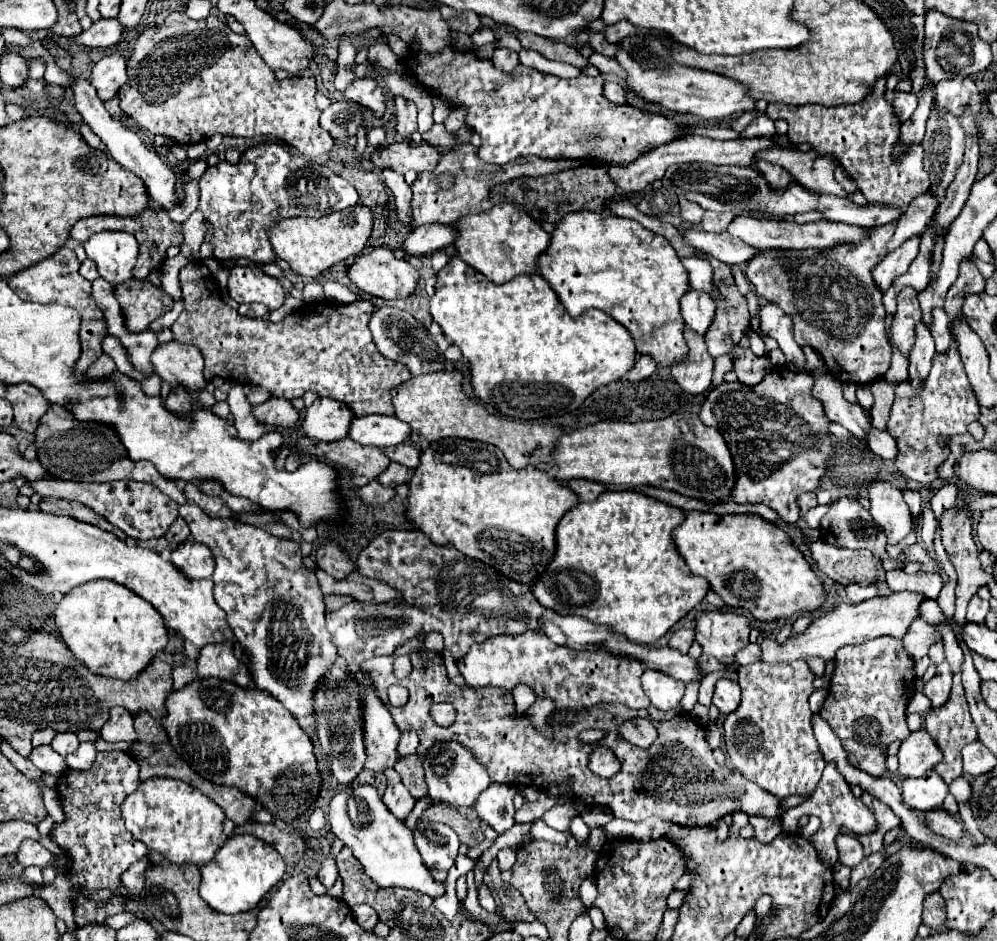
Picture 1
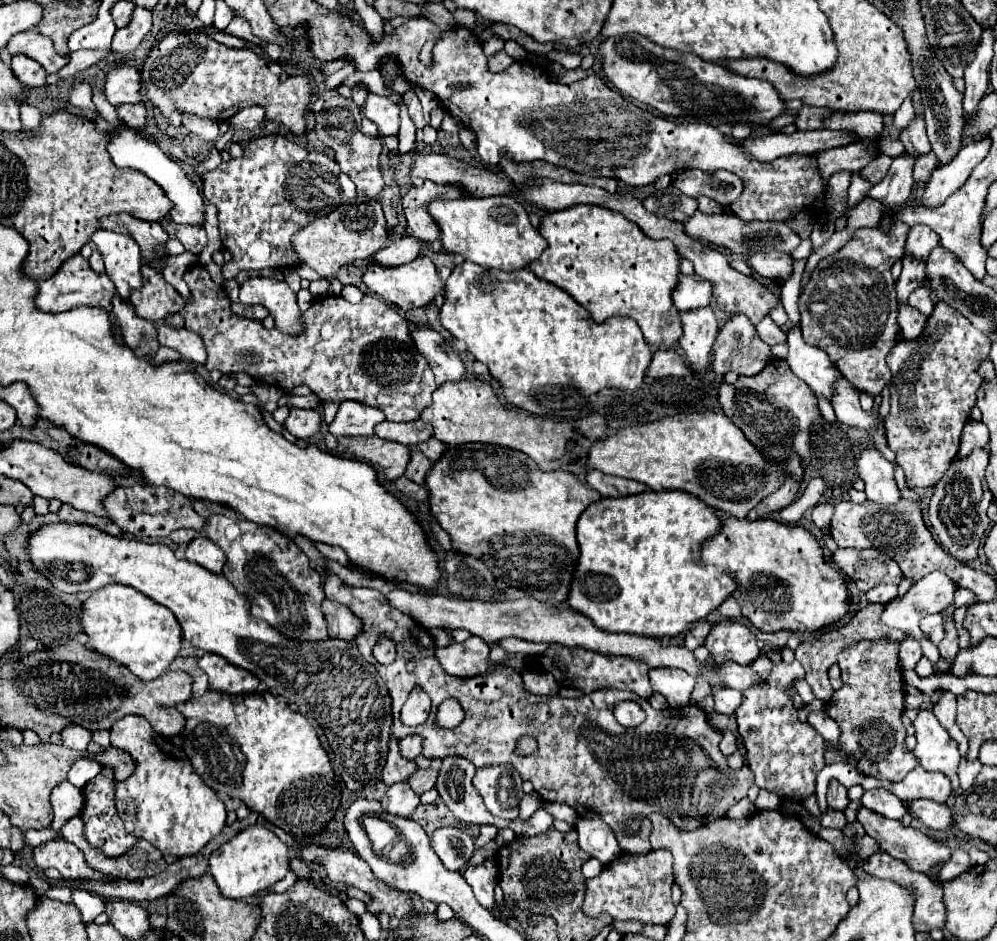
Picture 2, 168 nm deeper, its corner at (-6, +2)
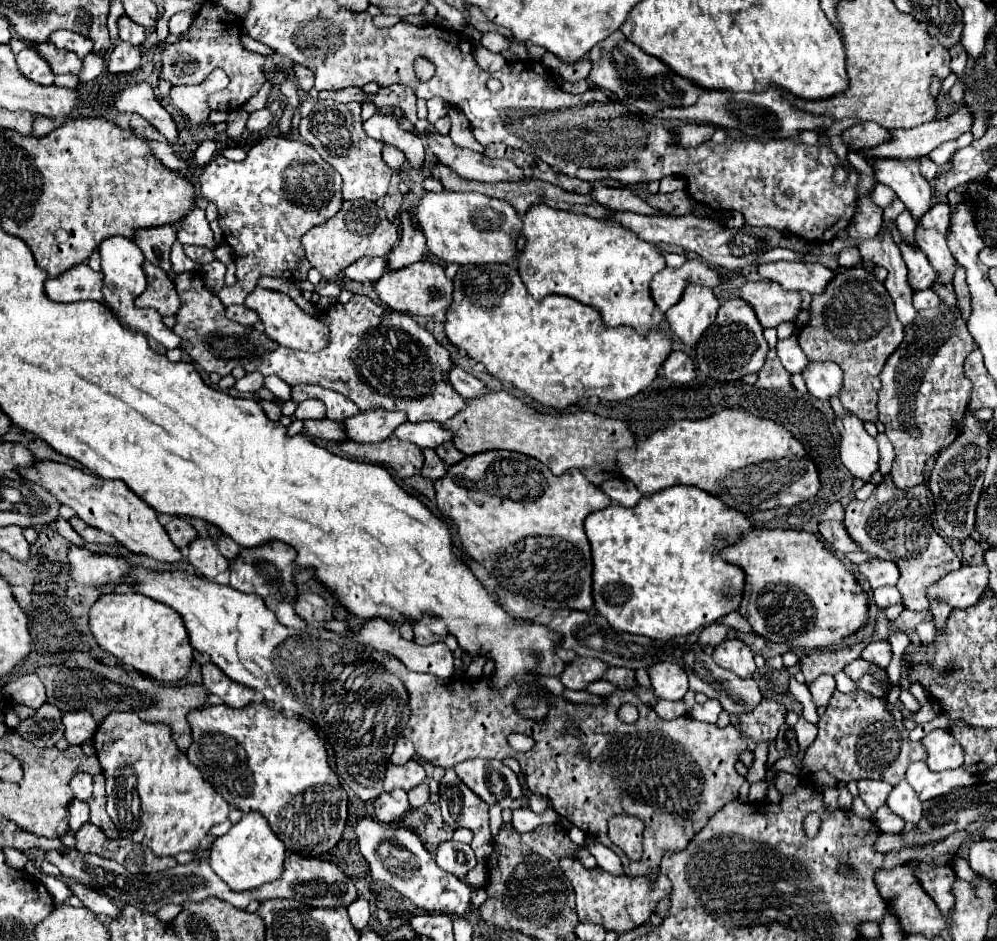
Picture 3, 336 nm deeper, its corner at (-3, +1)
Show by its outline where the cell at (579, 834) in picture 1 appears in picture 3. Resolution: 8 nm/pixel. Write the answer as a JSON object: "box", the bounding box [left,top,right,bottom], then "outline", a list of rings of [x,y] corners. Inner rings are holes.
{"box":[585,839,623,875],"outline":[[[585,839],[585,847],[589,849],[589,853],[597,859],[597,865],[601,867],[601,869],[605,869],[607,873],[611,873],[611,875],[623,875],[623,867],[621,867],[621,861],[619,861],[619,857],[611,851],[611,849],[607,849],[605,845],[601,845],[599,841],[595,841],[595,839]]]}

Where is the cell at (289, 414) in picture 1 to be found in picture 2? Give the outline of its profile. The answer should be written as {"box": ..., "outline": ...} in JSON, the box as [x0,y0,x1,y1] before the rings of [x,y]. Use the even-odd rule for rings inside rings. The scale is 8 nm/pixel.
{"box":[284,408,320,438],"outline":[[[290,408],[290,414],[288,414],[284,426],[296,438],[310,438],[320,430],[320,414],[314,410]]]}

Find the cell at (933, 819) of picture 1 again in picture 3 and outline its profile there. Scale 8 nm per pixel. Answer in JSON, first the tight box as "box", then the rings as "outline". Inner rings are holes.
{"box":[887,779,921,825],"outline":[[[905,779],[893,787],[891,795],[887,797],[887,807],[911,825],[917,825],[921,819],[921,801]]]}

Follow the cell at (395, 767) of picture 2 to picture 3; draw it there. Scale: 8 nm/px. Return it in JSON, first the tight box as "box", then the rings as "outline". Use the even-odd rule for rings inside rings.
{"box":[385,765,425,791],"outline":[[[387,765],[385,773],[385,791],[405,789],[411,791],[419,783],[425,781],[423,765]]]}

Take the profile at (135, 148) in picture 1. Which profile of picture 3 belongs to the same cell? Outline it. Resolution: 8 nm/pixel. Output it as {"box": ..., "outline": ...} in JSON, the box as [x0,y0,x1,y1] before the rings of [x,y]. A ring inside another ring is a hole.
{"box":[177,209,219,251],"outline":[[[203,209],[191,211],[179,225],[181,225],[181,229],[177,229],[177,239],[183,245],[199,245],[199,247],[207,247],[211,251],[215,251],[219,247],[213,231],[209,229],[209,221],[205,219]]]}

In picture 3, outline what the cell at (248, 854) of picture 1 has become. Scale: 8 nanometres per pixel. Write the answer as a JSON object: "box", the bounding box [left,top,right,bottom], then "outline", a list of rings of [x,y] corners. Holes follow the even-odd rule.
{"box":[209,813,285,891],"outline":[[[247,813],[223,837],[217,837],[213,841],[209,865],[223,881],[227,881],[231,889],[247,891],[257,889],[267,881],[279,879],[283,875],[283,859],[285,845],[275,837],[275,833],[271,833],[271,827],[267,825],[267,821],[263,821],[263,815]]]}

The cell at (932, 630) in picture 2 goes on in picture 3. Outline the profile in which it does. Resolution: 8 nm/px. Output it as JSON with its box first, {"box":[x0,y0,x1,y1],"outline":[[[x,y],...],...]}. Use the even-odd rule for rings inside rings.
{"box":[843,475,961,611],"outline":[[[885,475],[885,481],[873,489],[873,493],[867,501],[855,499],[845,509],[845,521],[843,523],[849,531],[849,535],[853,537],[853,541],[861,547],[861,551],[877,555],[879,559],[889,559],[889,561],[897,563],[897,567],[901,569],[901,579],[897,583],[897,589],[901,591],[907,609],[913,609],[913,611],[927,611],[929,609],[929,599],[925,597],[927,585],[933,585],[939,577],[961,567],[961,559],[953,553],[953,549],[945,543],[945,539],[939,537],[939,533],[935,533],[935,527],[931,521],[933,511],[935,511],[935,505],[933,505],[931,491],[927,489],[927,481],[923,485],[911,487],[911,489],[899,489],[891,481],[891,475]]]}

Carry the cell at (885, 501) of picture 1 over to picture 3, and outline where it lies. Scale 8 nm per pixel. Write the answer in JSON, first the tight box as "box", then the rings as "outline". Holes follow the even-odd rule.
{"box":[835,415,879,481],"outline":[[[835,415],[835,427],[841,435],[841,461],[853,473],[853,477],[861,477],[863,481],[871,481],[871,473],[879,469],[879,451],[877,441],[865,431],[863,421],[855,415]]]}

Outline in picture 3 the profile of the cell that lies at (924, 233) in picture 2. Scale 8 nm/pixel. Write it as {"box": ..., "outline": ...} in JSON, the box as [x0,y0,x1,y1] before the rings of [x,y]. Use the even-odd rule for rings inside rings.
{"box":[921,203,949,233],"outline":[[[935,203],[931,211],[921,219],[923,227],[937,227],[939,231],[947,233],[949,229],[949,203]]]}

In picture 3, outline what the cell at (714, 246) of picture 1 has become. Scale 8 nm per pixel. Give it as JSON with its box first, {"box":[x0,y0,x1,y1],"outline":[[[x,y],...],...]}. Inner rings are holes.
{"box":[759,261,835,295],"outline":[[[777,261],[759,267],[759,275],[779,283],[787,291],[807,291],[819,295],[825,291],[825,285],[835,277],[835,271],[819,263],[789,263]]]}

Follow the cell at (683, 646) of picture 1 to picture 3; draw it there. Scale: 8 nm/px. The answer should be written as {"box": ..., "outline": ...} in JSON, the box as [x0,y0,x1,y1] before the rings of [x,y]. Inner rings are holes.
{"box":[699,623,735,647],"outline":[[[711,623],[707,625],[701,635],[699,635],[699,645],[711,645],[711,647],[717,647],[721,645],[725,639],[729,639],[729,635],[735,633],[733,627],[727,627],[723,623]]]}

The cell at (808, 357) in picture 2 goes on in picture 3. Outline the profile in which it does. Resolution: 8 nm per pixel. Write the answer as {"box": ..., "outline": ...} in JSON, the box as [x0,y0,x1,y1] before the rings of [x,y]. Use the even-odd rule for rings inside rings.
{"box":[775,335,809,373],"outline":[[[791,335],[787,339],[779,339],[775,349],[777,349],[777,357],[781,359],[783,367],[789,373],[803,373],[809,359],[803,355],[803,349],[799,347],[799,341],[795,335]]]}

